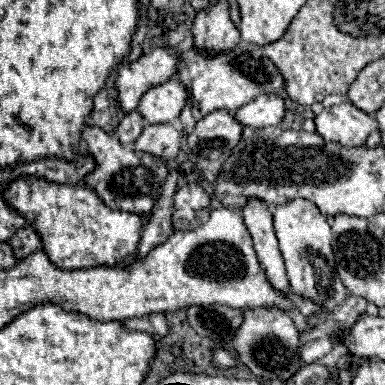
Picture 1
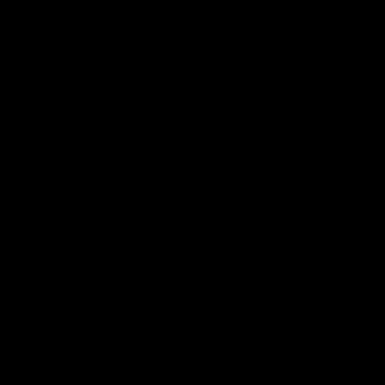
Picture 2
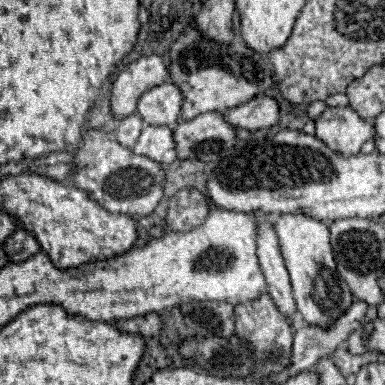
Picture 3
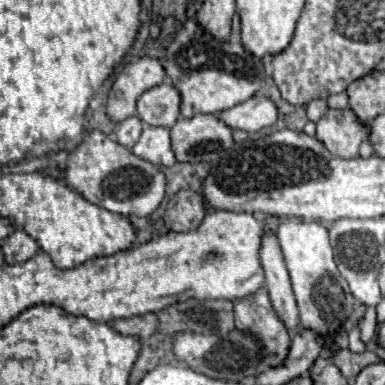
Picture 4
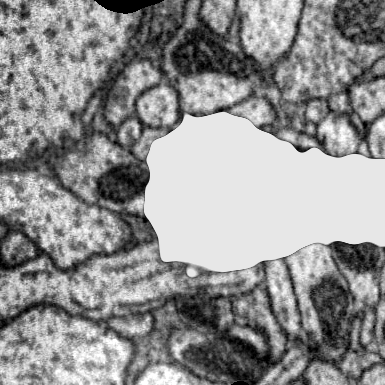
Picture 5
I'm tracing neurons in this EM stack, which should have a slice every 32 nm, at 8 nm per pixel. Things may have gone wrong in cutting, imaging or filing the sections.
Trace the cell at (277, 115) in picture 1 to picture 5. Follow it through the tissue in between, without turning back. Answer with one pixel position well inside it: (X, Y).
(253, 114)

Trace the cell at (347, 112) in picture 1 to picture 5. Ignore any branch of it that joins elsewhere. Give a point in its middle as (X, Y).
(335, 131)

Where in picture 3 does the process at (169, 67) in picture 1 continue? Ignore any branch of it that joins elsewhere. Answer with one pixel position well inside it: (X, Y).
(137, 78)

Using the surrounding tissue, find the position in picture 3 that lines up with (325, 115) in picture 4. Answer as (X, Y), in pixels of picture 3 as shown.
(325, 115)

